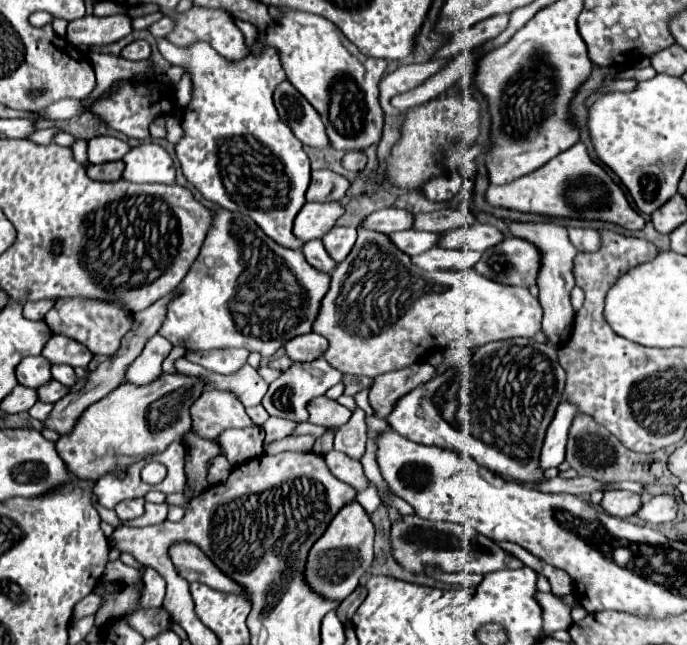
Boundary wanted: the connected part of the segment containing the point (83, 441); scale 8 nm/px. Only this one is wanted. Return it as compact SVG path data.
M162 374L146 386L130 386L128 382L114 388L108 396L88 406L74 430L56 442L56 450L68 470L78 478L94 478L108 472L124 478L124 468L140 458L164 452L174 440L182 440L190 430L190 406L198 394L208 390L208 382L196 376Z

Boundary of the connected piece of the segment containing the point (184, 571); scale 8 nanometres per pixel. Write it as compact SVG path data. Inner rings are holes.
M176 542L172 548L168 548L172 564L176 564L178 574L188 582L200 582L210 588L222 590L222 592L234 592L234 594L244 594L244 590L232 582L228 576L224 576L208 558L206 554L190 542Z

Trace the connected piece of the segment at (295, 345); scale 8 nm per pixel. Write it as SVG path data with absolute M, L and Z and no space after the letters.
M302 334L300 338L292 338L286 342L286 354L294 362L310 362L314 358L320 358L326 350L328 342L320 334Z

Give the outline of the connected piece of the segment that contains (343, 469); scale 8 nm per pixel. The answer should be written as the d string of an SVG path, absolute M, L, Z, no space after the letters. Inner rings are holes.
M336 450L328 452L326 454L326 464L336 478L354 486L356 492L364 490L364 486L368 484L368 478L364 476L364 470L362 470L362 464L354 458L348 458L344 452L336 452Z

